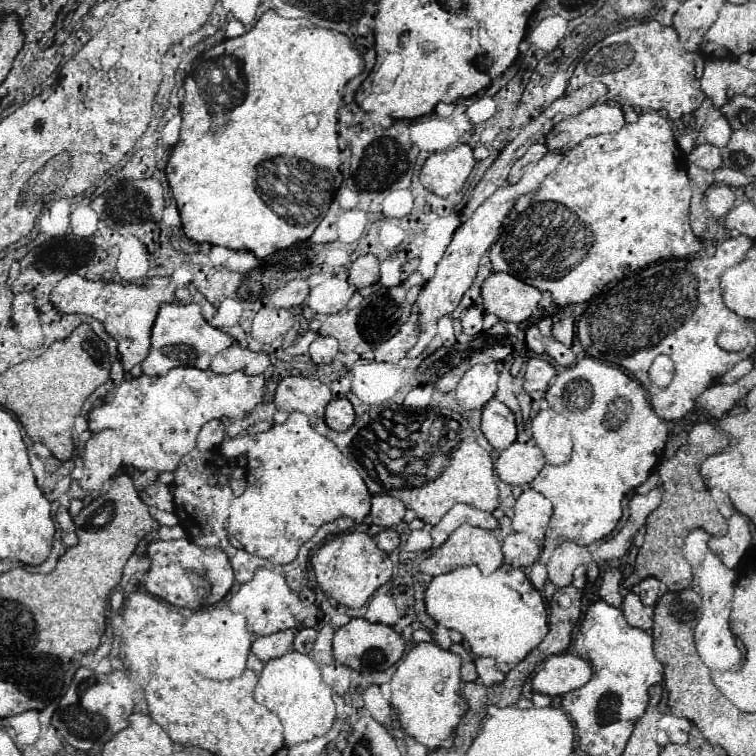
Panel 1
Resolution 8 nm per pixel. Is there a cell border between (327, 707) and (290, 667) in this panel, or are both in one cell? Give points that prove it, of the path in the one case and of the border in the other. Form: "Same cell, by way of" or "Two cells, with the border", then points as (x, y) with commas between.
Same cell, by way of (307, 698)

